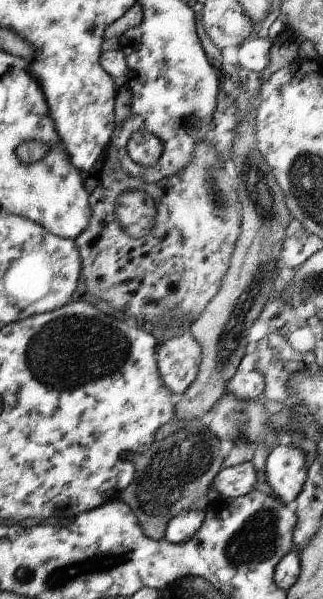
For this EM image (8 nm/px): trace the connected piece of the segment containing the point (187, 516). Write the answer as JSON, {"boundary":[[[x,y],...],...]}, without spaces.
{"boundary":[[[200,509],[179,512],[169,520],[164,538],[176,544],[188,542],[203,526],[206,517],[206,511]]]}

